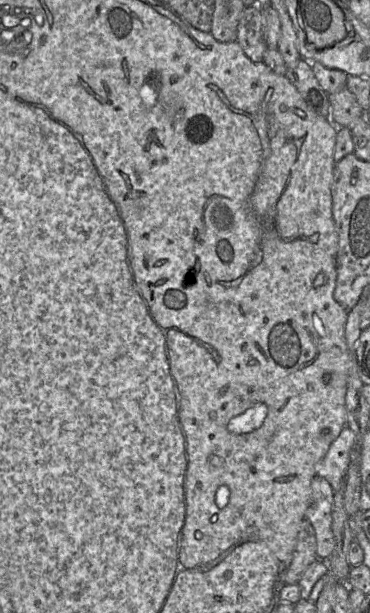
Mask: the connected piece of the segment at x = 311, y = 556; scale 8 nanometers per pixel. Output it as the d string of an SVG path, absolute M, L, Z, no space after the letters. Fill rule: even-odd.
M304 519L299 528L297 544L285 583L297 584L307 567L317 559L315 531L309 520Z

